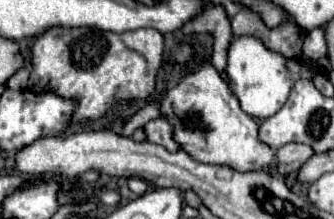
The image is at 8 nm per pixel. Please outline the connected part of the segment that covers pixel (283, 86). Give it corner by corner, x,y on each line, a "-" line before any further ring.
241,35
241,37
233,37
227,49
227,83
231,93
239,99
241,109
255,117
255,119
267,119
271,115
275,115
287,101
293,85
299,79
313,79
315,73
311,67
307,67
305,63
301,63
299,59
289,59
269,47
265,47
265,43
253,35

